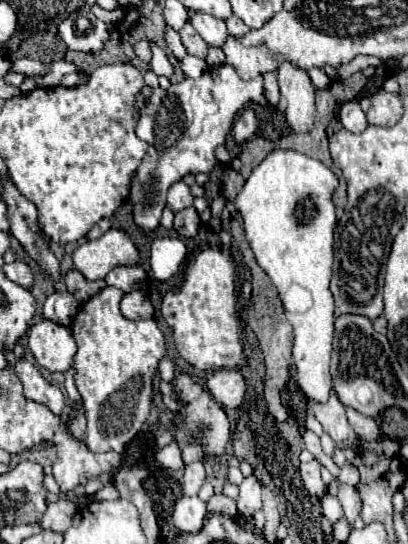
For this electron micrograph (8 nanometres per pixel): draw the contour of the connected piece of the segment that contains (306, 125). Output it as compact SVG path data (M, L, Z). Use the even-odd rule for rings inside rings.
M283 62L277 70L281 94L287 100L285 118L293 132L309 132L315 120L315 92L309 74L291 62Z

